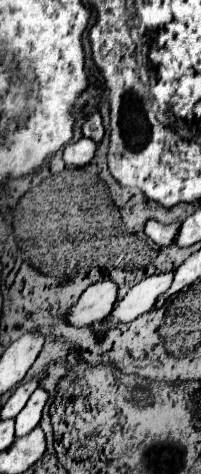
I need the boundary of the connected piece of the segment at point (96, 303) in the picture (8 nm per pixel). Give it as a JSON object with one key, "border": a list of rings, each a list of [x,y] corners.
{"border":[[[102,280],[88,286],[80,296],[80,300],[66,312],[66,322],[70,326],[84,328],[104,320],[104,316],[108,316],[108,312],[112,312],[114,308],[116,292],[118,292],[118,286],[110,280],[108,282]]]}

